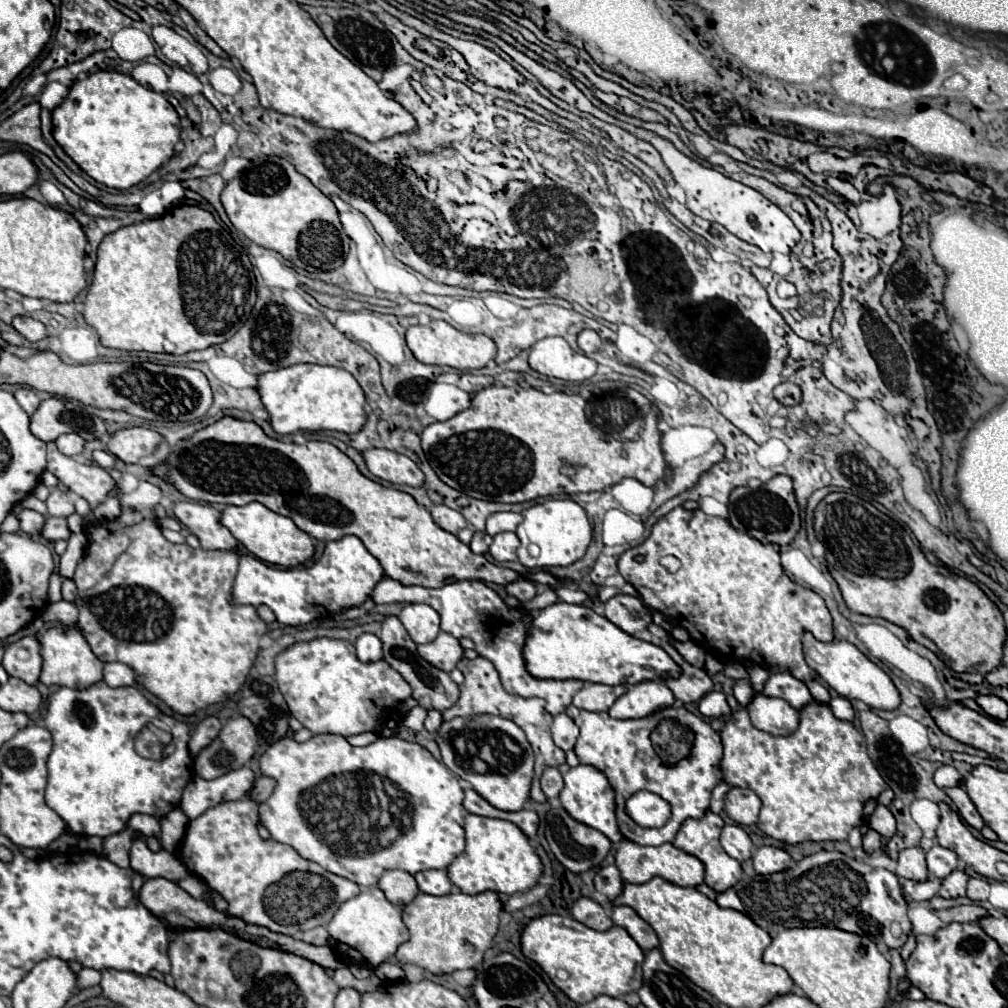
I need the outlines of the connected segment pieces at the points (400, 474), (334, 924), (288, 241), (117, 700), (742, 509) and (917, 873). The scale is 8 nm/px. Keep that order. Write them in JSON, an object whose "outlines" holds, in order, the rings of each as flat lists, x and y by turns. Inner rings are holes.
{"outlines":[[[368,449,362,455,366,459,370,473,384,481,410,487,424,485,424,473,420,471,420,467,402,453,394,453,388,449]],[[370,887,368,891,358,893,350,901,342,903,338,913,328,923,328,933,338,945,350,945,350,961,360,961,370,967,390,961,396,949,408,939,408,929,402,923,402,913,396,905,392,905,378,887]],[[254,159,246,171,224,187,222,205,230,223,242,235,260,247,278,251,304,271,334,271,348,255,350,239,342,229,334,203,286,159]],[[104,681,84,689,74,691,68,687,60,687,56,693,50,695,44,727,52,733,52,753,48,757,48,785,46,785,46,805,54,809,68,829,80,837,86,835,98,835,108,837,118,833,126,821,134,813,146,813,162,819,170,809,176,809,182,797,182,791,186,783,194,777,192,769,192,755,188,751,188,725,182,721,176,721,174,717,168,717,160,713,156,705,152,705,138,689,134,687,110,687],[134,717,140,717,144,721,152,721,158,717,170,727,172,743,166,747,166,755,160,761,138,757,134,751,134,739,130,737,130,721]],[[776,475,760,489,738,487,730,493,728,503,728,521,736,531,742,531,760,543,776,543,780,547,792,543,800,529,800,511,792,489,792,479,786,475]],[[920,847,904,849,896,861,896,875,912,881,926,881,928,869,924,861,924,851]]]}

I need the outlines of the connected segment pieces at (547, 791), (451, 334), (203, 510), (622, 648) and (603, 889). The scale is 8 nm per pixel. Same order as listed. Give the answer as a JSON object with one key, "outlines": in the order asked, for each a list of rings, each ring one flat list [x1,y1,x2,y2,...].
{"outlines":[[[556,767,546,769,544,775,542,775,542,779,540,779,540,783,542,783,542,791,544,791,544,795,546,795,548,799,558,797,560,791,562,791,562,787,564,787,562,775,560,775,560,771,558,771]],[[430,321,428,325,414,325,406,331,406,343,412,351,412,355,430,365,448,365,460,371,468,369,482,369,496,357,496,345,486,335,468,335,462,331,456,331,446,321]],[[184,501,174,505,174,515,200,541,200,549,204,551,236,551,238,549,238,541,220,523,218,509,204,503,196,503,196,501]],[[558,601,534,615,524,643,526,669,536,679,580,679,604,685,636,685,650,679,676,679,682,669,658,645,632,637,584,605]],[[604,865,594,877,594,887,596,887,596,891,606,895,608,903,612,903,622,893,624,881,614,865]]]}

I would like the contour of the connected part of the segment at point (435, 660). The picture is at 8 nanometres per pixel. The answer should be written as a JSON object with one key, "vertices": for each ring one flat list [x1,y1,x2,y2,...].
{"vertices":[[440,633,432,643,418,645,416,649,424,661,446,673,450,673,456,667,456,663,464,657,464,649,460,647,458,639,448,633]]}

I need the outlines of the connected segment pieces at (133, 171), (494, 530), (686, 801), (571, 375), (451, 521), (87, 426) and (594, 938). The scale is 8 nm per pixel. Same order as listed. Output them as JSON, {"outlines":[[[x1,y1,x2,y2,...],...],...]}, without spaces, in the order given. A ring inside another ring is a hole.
{"outlines":[[[98,71,76,81,62,105,52,111,52,123,54,139,64,153,94,181,112,189,128,189,144,181,174,155,174,145,180,139,180,117,166,97,162,93,144,89,130,75,118,71]],[[494,513,486,521,486,533,498,535,504,531,516,531,520,521,522,521,520,513]],[[678,705,678,707,666,707,660,709,648,717,642,719,612,719,608,713,590,713,590,711,578,711,574,707,568,707,566,713,570,713,570,717,574,719,574,723,580,729,578,741,574,745,574,751,580,759,580,763,592,765,596,769,600,769,610,785,614,787,616,793,616,821,620,827,620,833,638,843,638,845,662,845,668,841,674,841,682,821,686,817,698,819,702,817,708,807,710,807,710,793,712,789,724,781,724,773,720,769,720,759,722,759,722,741,720,735,698,715,690,713,686,707],[660,719,676,719,678,723,694,729,696,733,696,741,692,747,690,757,682,759,680,763,676,763,674,767,664,767,658,761,658,755,654,753,654,747,650,743,650,731,658,725],[642,789,648,789,656,795,660,795,664,801,670,803,672,807,672,817,670,821,660,827,660,829,644,829,638,827,624,811,626,799]],[[546,337,532,345,530,367,546,377,564,381,584,381,596,373,598,363,574,351,562,337]],[[434,505,434,507,430,509,430,513,432,513,432,519,434,519,444,531,448,531,448,533,452,533,452,535,456,535,460,529,464,529,464,527,468,525,466,519,464,519,458,511,454,511,454,509,446,507,446,505]],[[58,397,42,401,30,419,30,431,46,443,56,441,64,433,80,433,88,439,98,439,98,433,104,433,104,421,100,417,92,413,86,417,86,407,78,401]],[[540,915,530,919,520,935,522,953,534,961,552,983,574,1003,588,1003,598,995,622,997,642,987,644,951,622,927,594,931,572,917],[556,971,568,971,568,979,558,979]]]}

